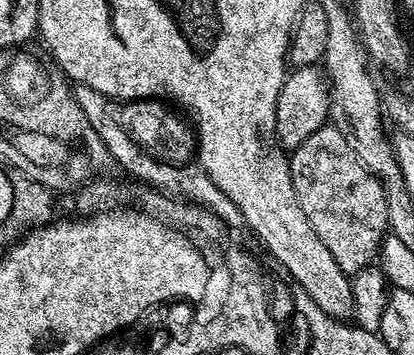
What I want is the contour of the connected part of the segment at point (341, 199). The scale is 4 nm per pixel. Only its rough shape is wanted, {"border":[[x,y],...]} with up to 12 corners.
{"border":[[333,124],[289,161],[297,204],[348,276],[388,233],[382,182]]}

